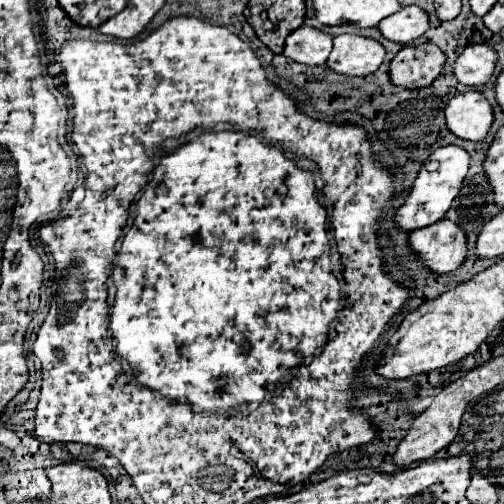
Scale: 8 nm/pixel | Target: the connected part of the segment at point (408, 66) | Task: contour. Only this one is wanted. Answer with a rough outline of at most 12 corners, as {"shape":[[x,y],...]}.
{"shape":[[433,45],[403,47],[389,65],[397,87],[429,87],[445,53]]}

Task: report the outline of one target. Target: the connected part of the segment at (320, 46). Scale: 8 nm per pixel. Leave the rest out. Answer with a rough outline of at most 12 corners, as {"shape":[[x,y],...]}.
{"shape":[[301,25],[287,37],[289,61],[325,65],[333,39]]}

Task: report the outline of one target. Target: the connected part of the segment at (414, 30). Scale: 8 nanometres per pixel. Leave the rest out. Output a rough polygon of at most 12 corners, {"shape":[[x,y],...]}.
{"shape":[[407,5],[377,27],[407,45],[429,29],[423,9]]}

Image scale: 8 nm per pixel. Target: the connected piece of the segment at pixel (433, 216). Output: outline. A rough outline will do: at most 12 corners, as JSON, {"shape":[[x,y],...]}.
{"shape":[[457,145],[425,159],[393,215],[401,231],[443,219],[469,155]]}

